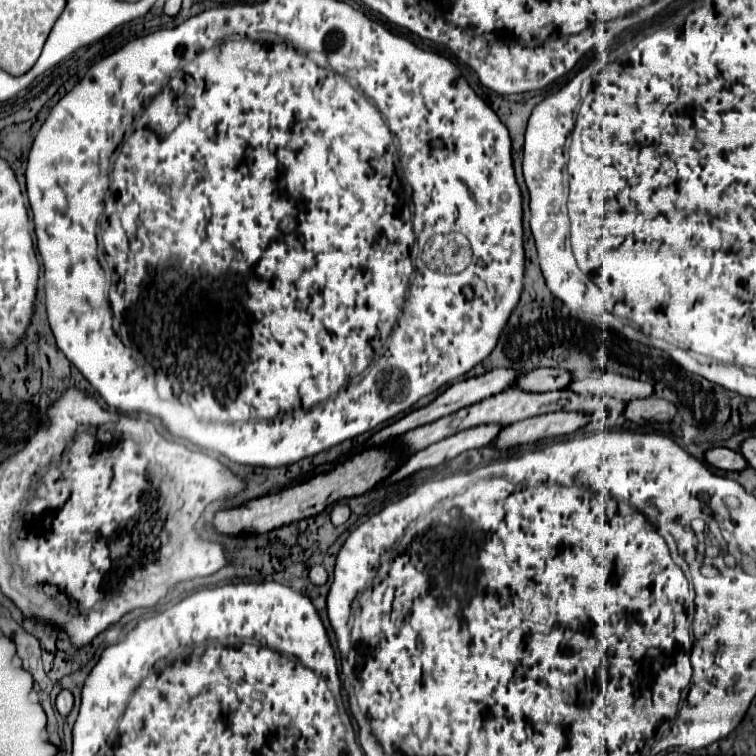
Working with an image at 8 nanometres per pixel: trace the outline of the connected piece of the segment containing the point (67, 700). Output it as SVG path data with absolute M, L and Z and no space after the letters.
M60 690L60 694L56 696L56 708L58 708L58 712L62 716L66 716L72 710L72 704L74 704L72 692L70 690Z

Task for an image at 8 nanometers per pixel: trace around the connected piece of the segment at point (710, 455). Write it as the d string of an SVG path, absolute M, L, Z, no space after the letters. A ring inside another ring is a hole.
M710 448L704 452L704 460L720 470L742 470L746 468L746 460L740 452L734 452L730 448Z

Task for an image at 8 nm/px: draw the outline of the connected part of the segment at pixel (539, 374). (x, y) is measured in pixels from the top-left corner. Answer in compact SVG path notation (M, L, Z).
M540 368L534 372L524 372L516 378L512 386L520 388L522 392L550 392L562 390L570 382L570 374L560 368Z

